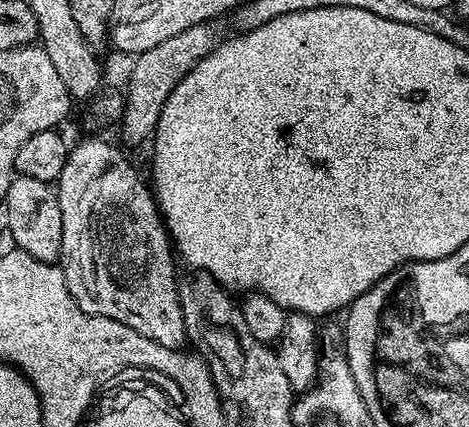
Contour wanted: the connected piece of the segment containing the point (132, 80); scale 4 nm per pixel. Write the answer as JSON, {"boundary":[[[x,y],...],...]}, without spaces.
{"boundary":[[[213,24],[190,26],[182,33],[162,41],[153,49],[135,56],[128,81],[124,85],[126,97],[125,109],[119,125],[123,137],[132,145],[138,145],[153,136],[159,115],[163,111],[164,101],[171,95],[172,89],[190,72],[191,68],[202,60],[218,44],[218,36]]]}

